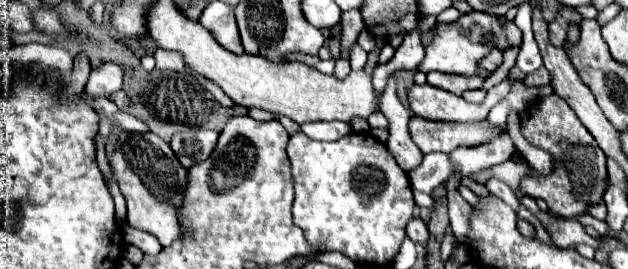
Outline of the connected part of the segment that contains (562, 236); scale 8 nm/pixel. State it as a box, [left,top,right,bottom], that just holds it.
[520,196,600,248]

